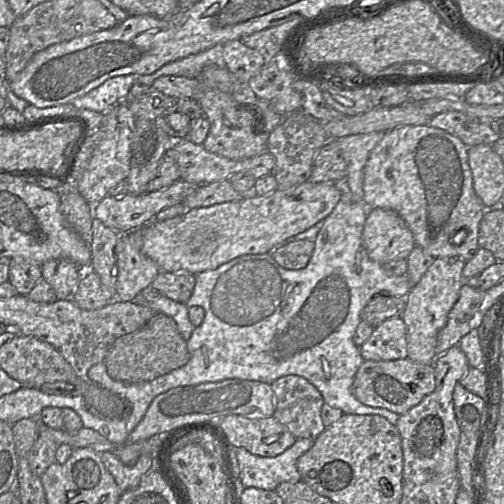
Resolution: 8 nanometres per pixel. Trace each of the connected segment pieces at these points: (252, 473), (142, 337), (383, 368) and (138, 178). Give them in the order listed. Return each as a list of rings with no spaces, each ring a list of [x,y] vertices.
[[[297,438],[291,447],[275,457],[257,456],[244,448],[236,447],[242,486],[275,490],[282,482],[301,481],[297,460],[313,444],[312,438]]]
[[[156,313],[139,330],[116,339],[103,360],[108,375],[124,385],[133,385],[154,380],[177,368],[190,359],[187,341],[182,337],[176,322],[169,316]]]
[[[406,358],[384,361],[364,360],[354,376],[351,391],[364,405],[386,408],[402,415],[419,404],[435,388],[433,364],[422,364]]]
[[[136,119],[130,173],[127,177],[129,194],[146,193],[146,186],[154,177],[166,151],[180,141],[181,138],[168,135],[153,121]]]

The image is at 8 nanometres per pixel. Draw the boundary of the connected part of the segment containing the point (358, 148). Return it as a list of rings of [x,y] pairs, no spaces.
[[[372,132],[350,135],[338,140],[339,148],[347,164],[343,188],[349,191],[351,199],[355,202],[363,202],[364,168],[370,152],[384,135],[385,132]]]

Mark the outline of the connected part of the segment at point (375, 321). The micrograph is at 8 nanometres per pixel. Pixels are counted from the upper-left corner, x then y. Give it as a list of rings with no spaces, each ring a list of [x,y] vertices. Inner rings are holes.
[[[378,294],[364,307],[360,318],[366,324],[375,328],[389,318],[401,317],[405,307],[406,297]]]

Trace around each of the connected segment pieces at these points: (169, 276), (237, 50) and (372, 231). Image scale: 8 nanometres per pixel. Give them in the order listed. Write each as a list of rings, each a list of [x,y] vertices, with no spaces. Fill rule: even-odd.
[[[160,272],[151,286],[163,296],[180,303],[187,303],[195,287],[196,277],[191,273]]]
[[[241,40],[224,43],[223,60],[225,67],[245,82],[259,74],[266,64],[266,59],[259,51],[249,48]]]
[[[383,208],[369,209],[362,240],[369,258],[381,265],[407,259],[416,246],[406,222],[396,212]]]

